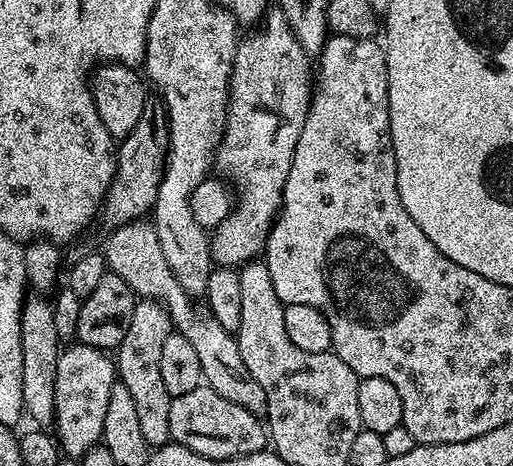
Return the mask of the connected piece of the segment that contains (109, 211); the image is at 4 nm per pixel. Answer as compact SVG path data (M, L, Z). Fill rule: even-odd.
M147 106L140 122L125 136L116 148L114 177L102 200L100 224L106 230L130 224L145 217L153 209L156 194L160 190L162 175L166 169L166 154L170 151L170 124L166 120L166 110L161 106Z

